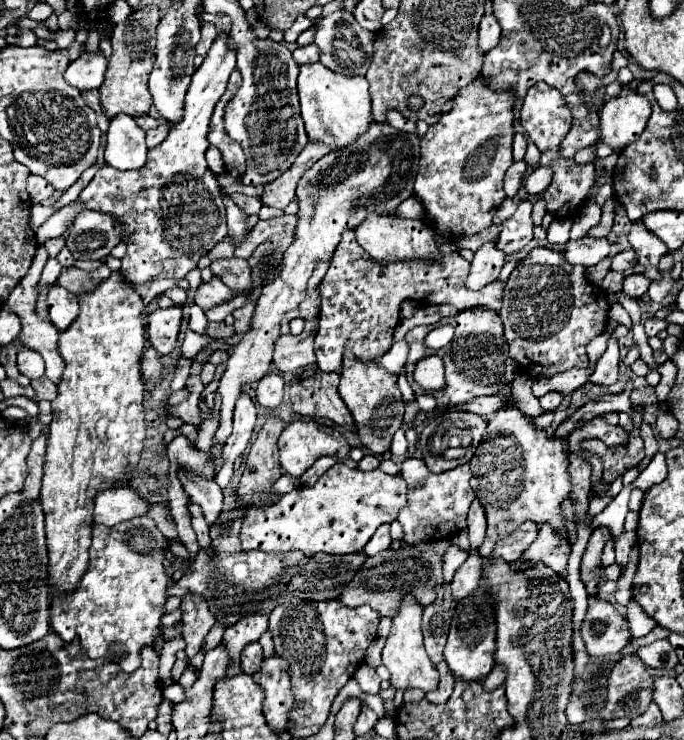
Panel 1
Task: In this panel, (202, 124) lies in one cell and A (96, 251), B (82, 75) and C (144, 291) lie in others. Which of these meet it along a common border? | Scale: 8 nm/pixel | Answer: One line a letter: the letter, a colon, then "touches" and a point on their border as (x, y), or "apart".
A: touches (102, 213)
B: apart
C: touches (156, 279)

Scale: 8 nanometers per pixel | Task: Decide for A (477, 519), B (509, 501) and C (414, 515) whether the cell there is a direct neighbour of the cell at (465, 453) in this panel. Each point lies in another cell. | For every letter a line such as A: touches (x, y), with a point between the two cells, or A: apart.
A: apart
B: touches (480, 440)
C: touches (443, 471)

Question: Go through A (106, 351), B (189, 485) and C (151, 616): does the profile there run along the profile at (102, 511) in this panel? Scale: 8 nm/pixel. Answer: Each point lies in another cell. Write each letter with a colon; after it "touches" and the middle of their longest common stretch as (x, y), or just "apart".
A: touches (94, 500)
B: apart
C: touches (120, 522)

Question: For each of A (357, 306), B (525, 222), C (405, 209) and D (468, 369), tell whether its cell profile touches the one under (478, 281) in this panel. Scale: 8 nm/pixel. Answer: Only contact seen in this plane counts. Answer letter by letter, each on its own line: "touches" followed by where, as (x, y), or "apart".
A: touches (479, 289)
B: touches (499, 249)
C: apart
D: apart

